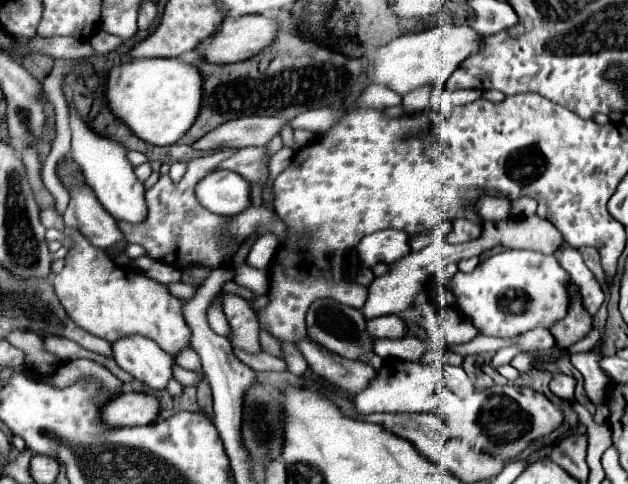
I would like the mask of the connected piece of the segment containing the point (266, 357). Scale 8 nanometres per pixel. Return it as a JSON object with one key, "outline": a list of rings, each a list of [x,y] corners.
{"outline":[[[233,347],[233,353],[239,357],[239,361],[245,361],[247,367],[253,371],[285,371],[285,363],[279,357],[273,357],[271,353],[243,353],[243,349]]]}

